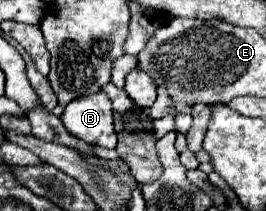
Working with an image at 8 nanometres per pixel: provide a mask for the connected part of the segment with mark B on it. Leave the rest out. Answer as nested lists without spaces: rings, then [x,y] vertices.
[[[104,91],[80,97],[66,105],[62,123],[70,135],[92,147],[114,149],[116,131],[112,127],[112,103]]]

